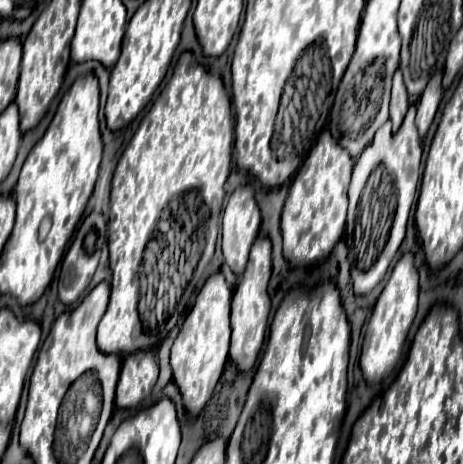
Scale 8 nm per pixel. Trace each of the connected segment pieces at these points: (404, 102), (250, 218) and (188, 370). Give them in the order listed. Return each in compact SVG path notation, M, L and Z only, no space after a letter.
M398 70L398 74L394 74L394 84L392 84L392 98L390 98L390 120L394 124L394 132L398 132L406 112L410 106L410 98L402 80L402 72Z
M250 186L234 190L222 216L222 252L236 276L246 268L250 248L260 232L260 210Z
M222 272L212 274L204 288L200 290L192 312L186 316L182 330L172 346L170 364L174 382L180 388L184 408L192 418L196 418L206 402L212 398L214 388L224 372L228 360L228 346L230 346L230 300L232 288L228 288Z

